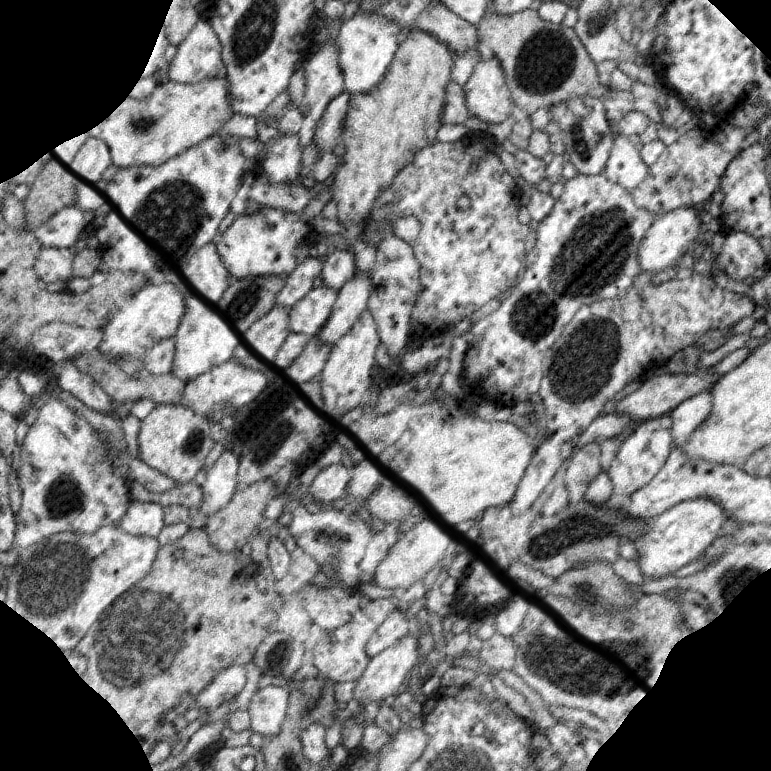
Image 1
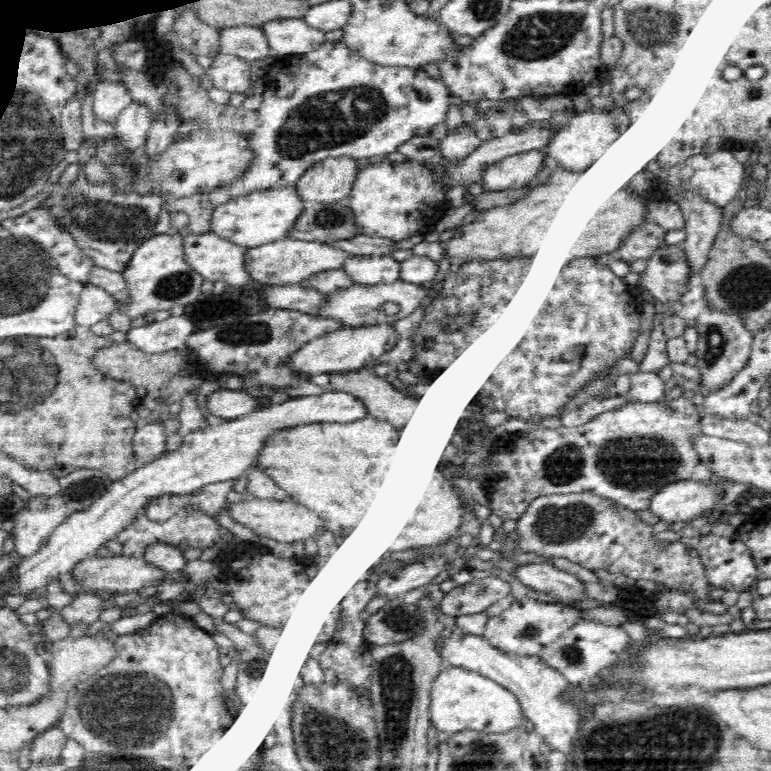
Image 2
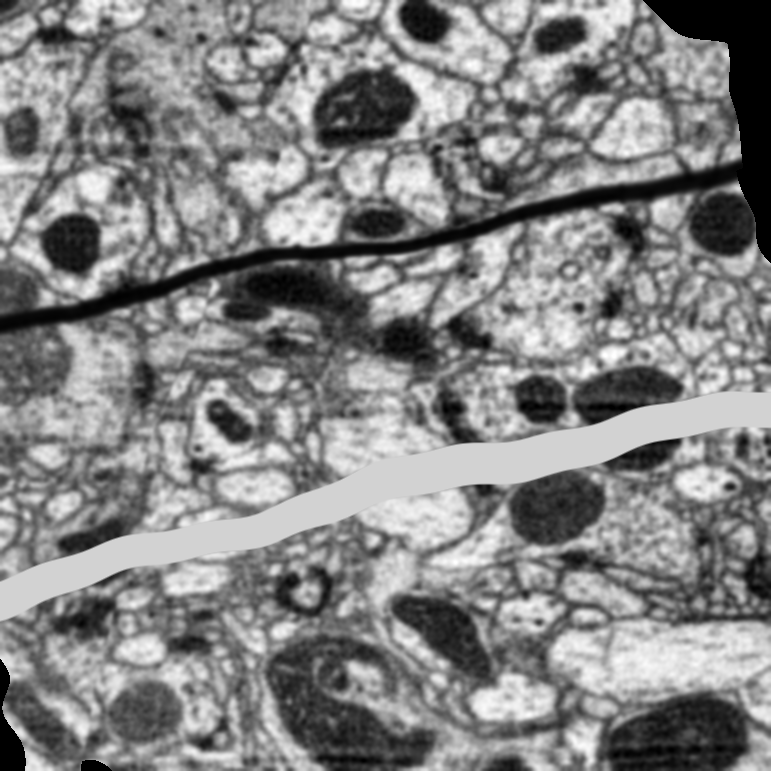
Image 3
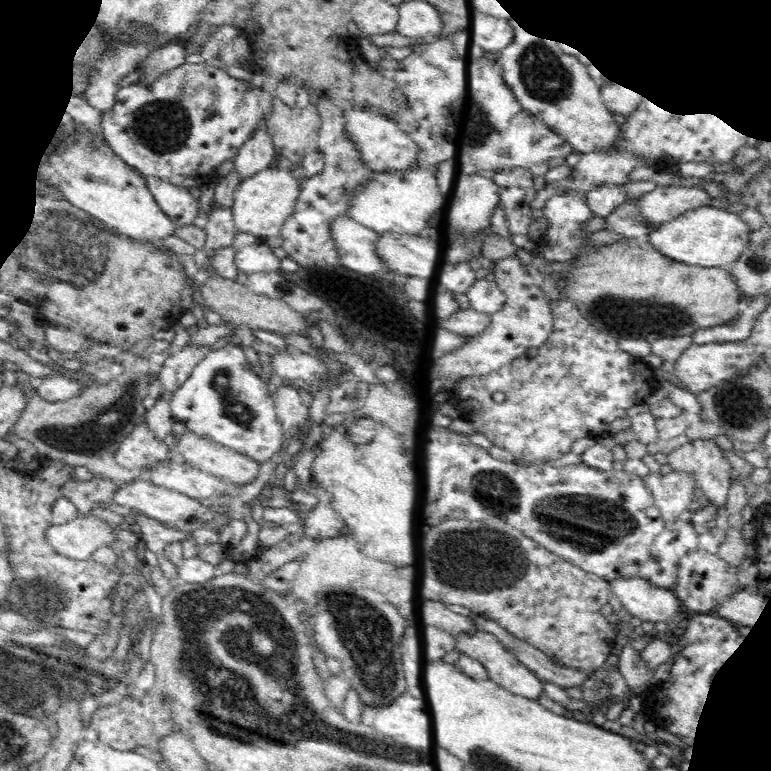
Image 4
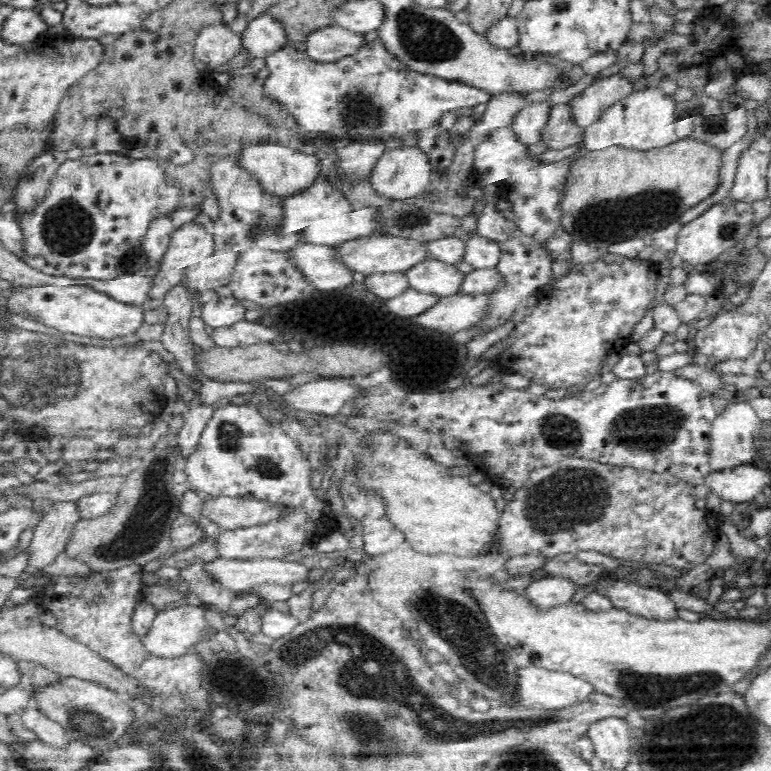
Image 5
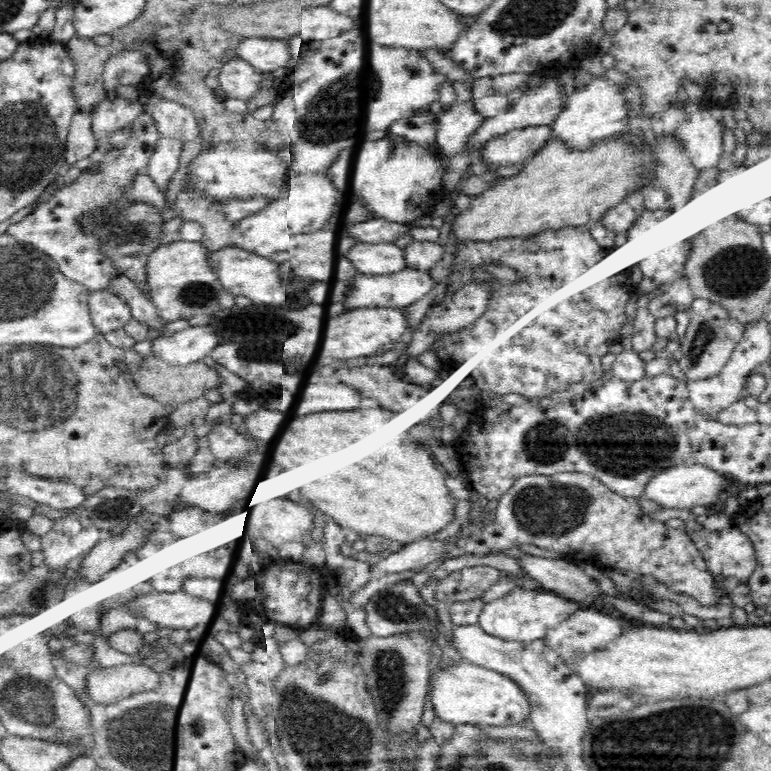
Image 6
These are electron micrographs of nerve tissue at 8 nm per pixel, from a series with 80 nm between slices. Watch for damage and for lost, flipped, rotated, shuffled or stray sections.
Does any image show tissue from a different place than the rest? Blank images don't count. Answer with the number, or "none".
none

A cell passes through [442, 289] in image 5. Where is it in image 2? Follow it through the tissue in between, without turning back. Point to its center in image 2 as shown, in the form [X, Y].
[370, 271]

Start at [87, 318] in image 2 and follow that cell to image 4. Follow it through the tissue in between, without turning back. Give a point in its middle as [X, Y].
[182, 206]

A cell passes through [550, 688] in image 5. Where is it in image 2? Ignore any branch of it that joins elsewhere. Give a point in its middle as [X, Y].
[463, 700]

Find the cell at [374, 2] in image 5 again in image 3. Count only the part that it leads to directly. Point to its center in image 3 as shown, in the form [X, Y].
[364, 5]

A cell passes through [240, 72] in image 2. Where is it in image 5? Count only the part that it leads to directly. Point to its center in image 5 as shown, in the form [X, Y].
[216, 44]

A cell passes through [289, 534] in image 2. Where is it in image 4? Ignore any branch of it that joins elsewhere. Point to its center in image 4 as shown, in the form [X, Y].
[197, 450]

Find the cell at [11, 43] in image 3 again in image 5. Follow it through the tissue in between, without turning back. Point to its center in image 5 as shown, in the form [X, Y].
[25, 25]

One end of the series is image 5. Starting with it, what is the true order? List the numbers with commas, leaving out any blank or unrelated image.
5, 4, 3, 1, 6, 2

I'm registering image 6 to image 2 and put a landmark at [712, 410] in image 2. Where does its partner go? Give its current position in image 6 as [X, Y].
[697, 395]

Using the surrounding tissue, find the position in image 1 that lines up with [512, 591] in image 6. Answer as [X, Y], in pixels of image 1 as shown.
[618, 448]

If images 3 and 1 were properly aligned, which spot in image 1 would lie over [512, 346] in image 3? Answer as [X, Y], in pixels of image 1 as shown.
[473, 296]

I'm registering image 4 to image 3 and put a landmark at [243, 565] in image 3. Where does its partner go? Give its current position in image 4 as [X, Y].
[190, 503]

